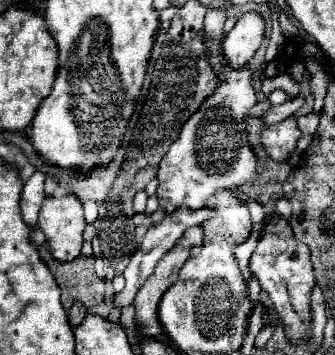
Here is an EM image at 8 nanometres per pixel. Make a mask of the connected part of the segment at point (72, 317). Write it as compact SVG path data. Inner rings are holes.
M76 300L76 302L72 304L72 308L68 310L68 320L70 320L70 324L76 328L76 326L82 322L82 318L86 316L86 312L88 312L86 306L82 306L80 300Z

